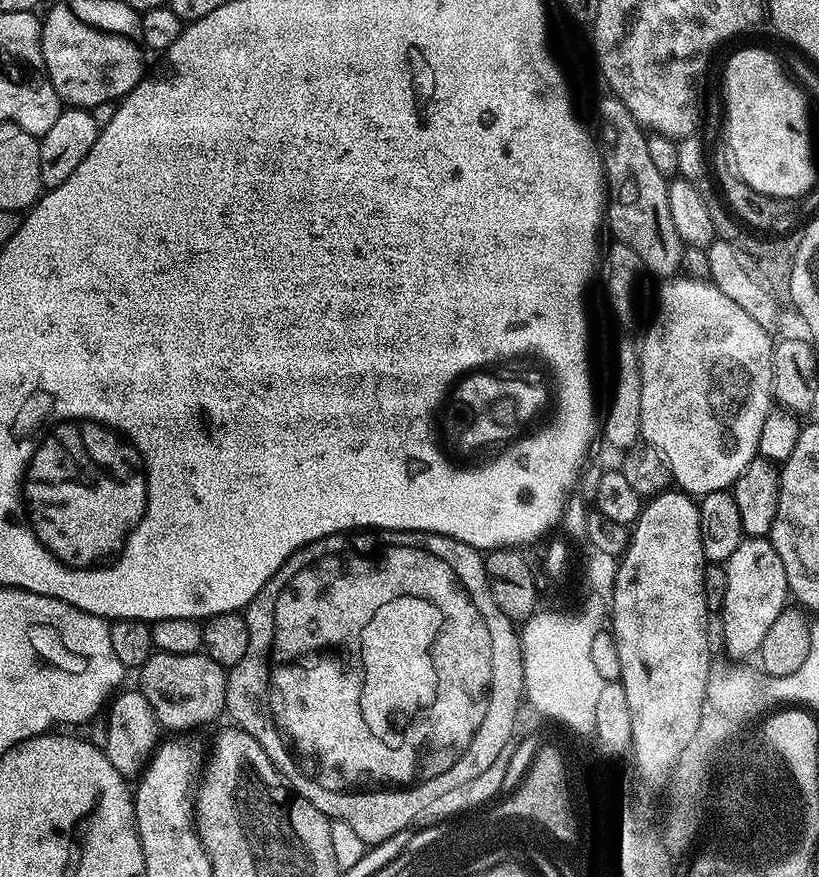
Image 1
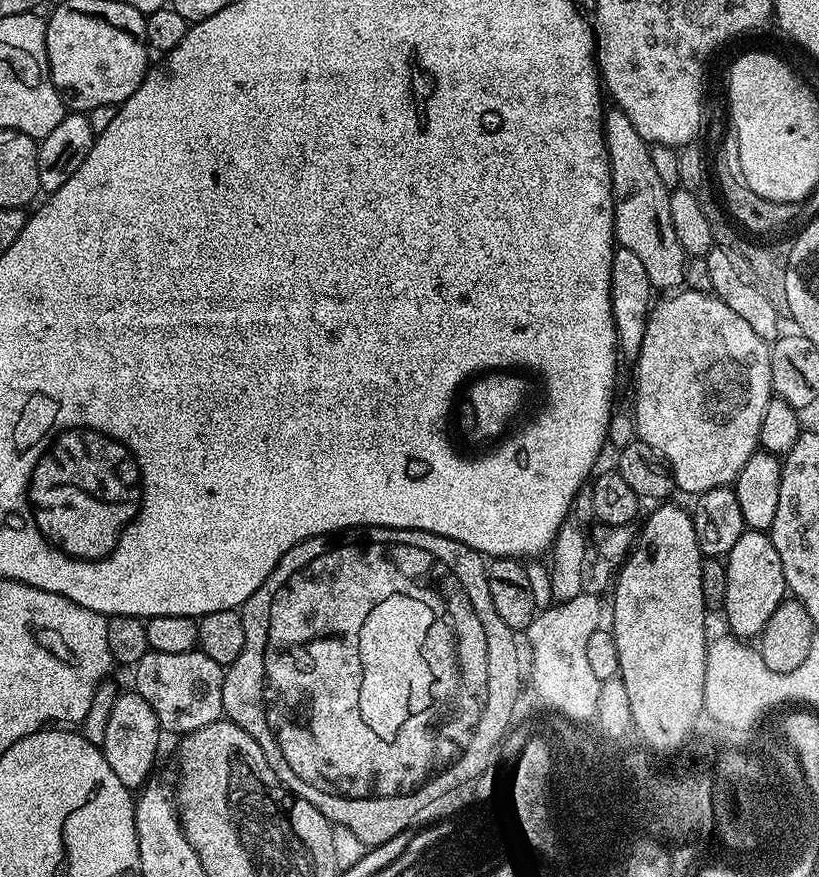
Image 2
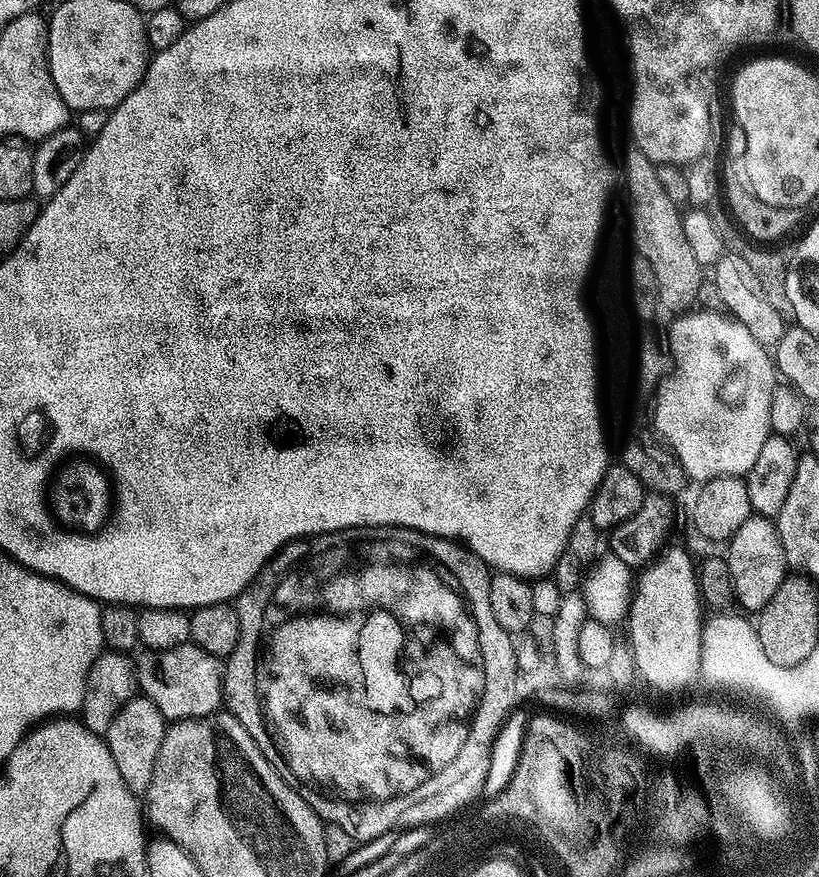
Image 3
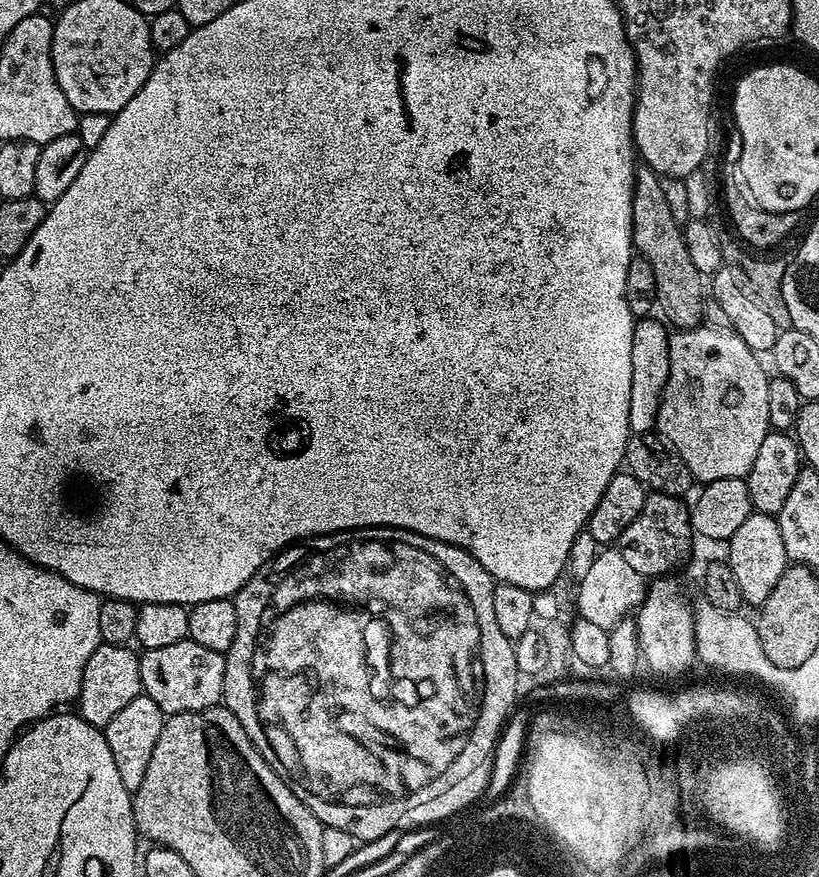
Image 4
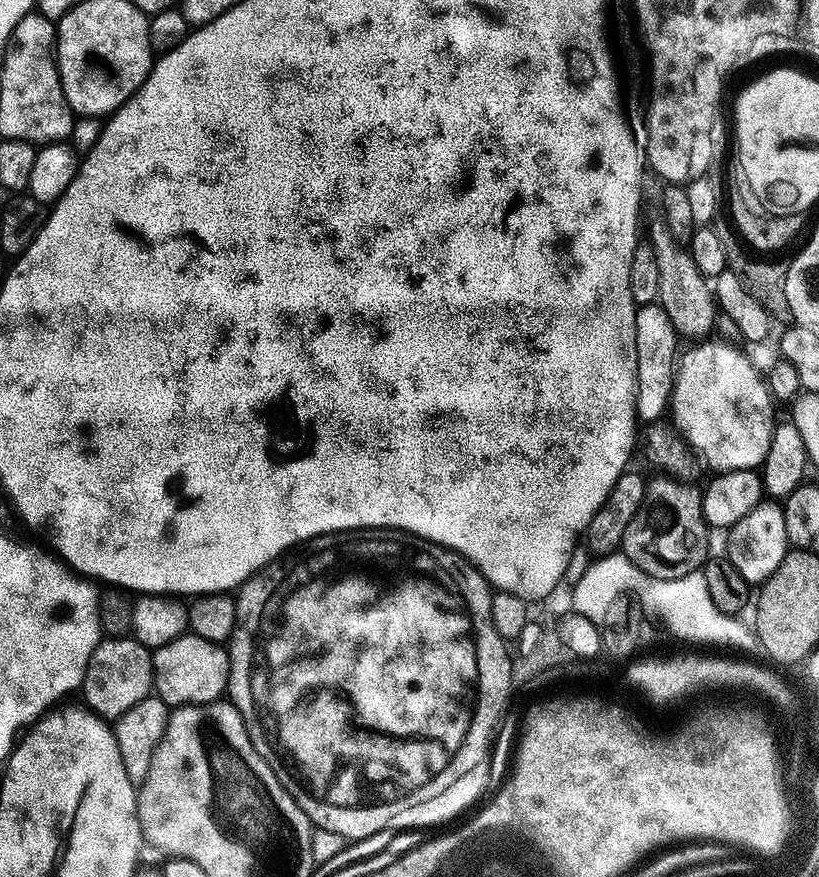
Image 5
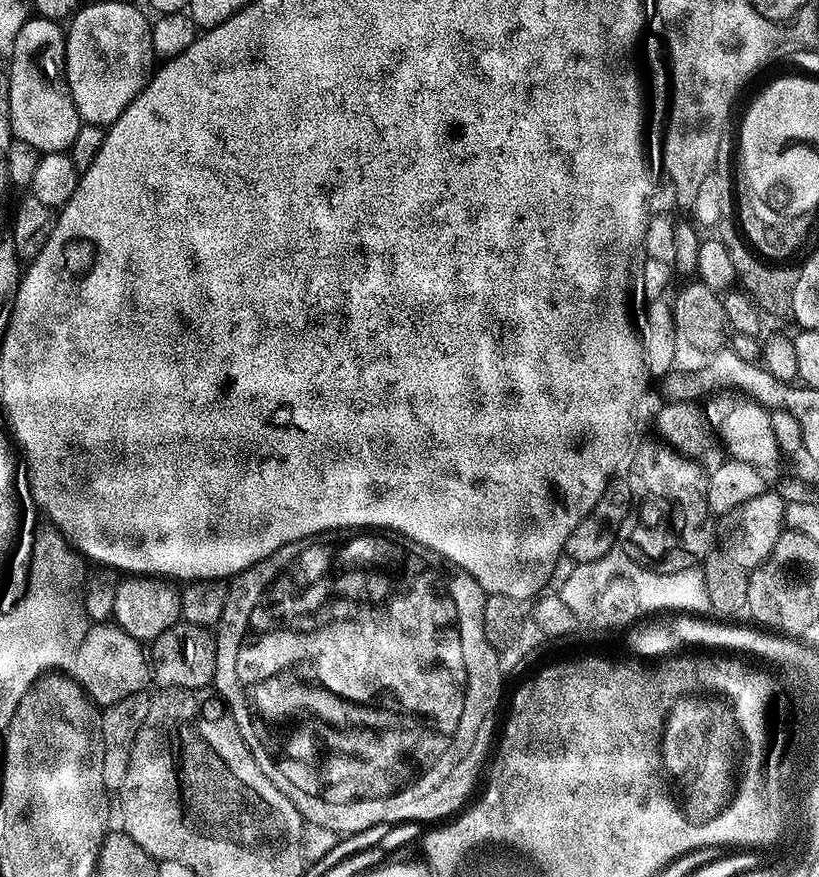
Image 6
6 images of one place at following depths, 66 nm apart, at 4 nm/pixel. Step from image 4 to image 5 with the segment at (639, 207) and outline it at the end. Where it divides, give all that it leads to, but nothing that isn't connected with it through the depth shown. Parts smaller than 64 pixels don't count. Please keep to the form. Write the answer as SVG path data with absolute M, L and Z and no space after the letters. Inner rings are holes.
M659 226L652 232L650 243L658 258L658 303L669 315L677 337L689 336L692 342L700 342L712 332L718 320L718 305L711 283L694 266L692 253L676 243L667 227Z

